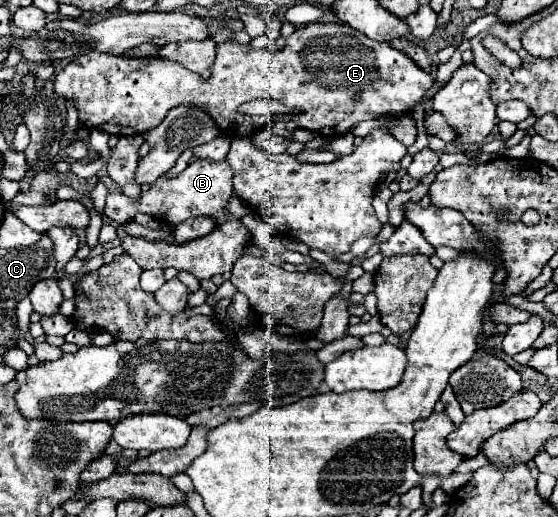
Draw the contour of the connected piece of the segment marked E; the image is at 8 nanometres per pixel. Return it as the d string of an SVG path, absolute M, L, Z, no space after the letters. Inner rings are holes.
M306 24L298 28L292 36L280 36L276 42L270 42L264 50L254 50L236 42L218 44L218 54L212 66L212 76L204 80L200 74L186 70L182 64L152 56L152 58L126 58L126 56L108 56L98 52L88 52L72 60L54 82L56 94L72 98L80 122L88 128L98 128L114 136L132 136L144 134L150 128L156 128L166 114L178 104L196 104L202 106L216 122L222 134L230 136L252 136L252 116L238 114L238 106L256 98L278 100L284 106L304 108L304 114L282 114L282 120L294 120L298 128L310 132L322 132L322 136L340 136L350 132L362 120L374 120L382 116L400 116L412 112L412 106L424 96L432 86L434 78L420 70L406 54L394 50L388 42L372 42L358 30L344 24ZM354 96L362 96L362 102L354 102Z

